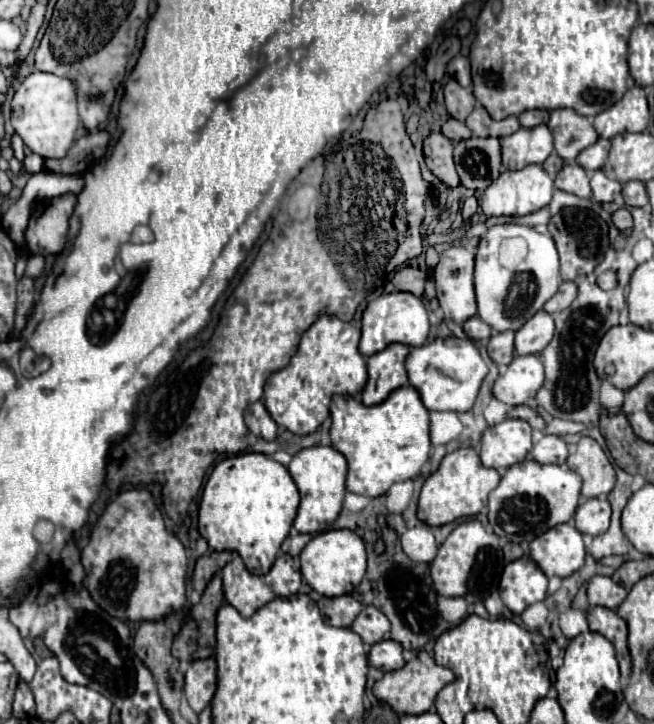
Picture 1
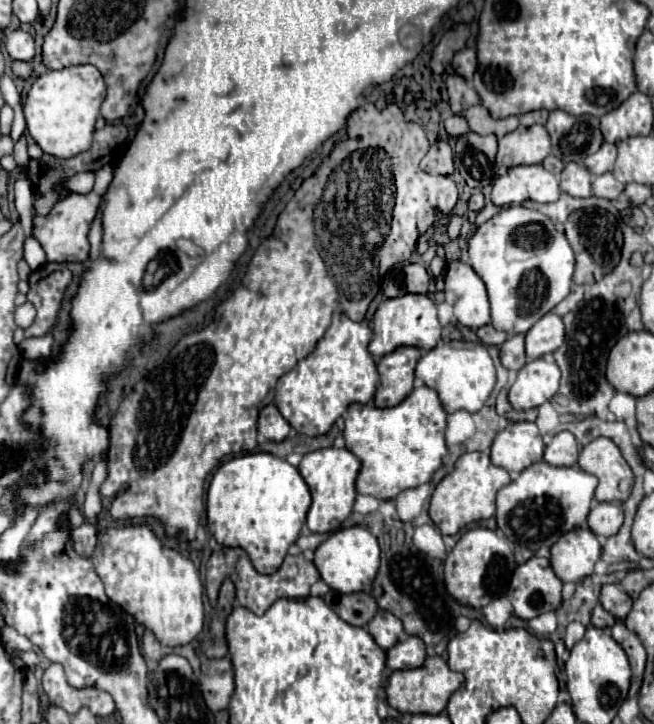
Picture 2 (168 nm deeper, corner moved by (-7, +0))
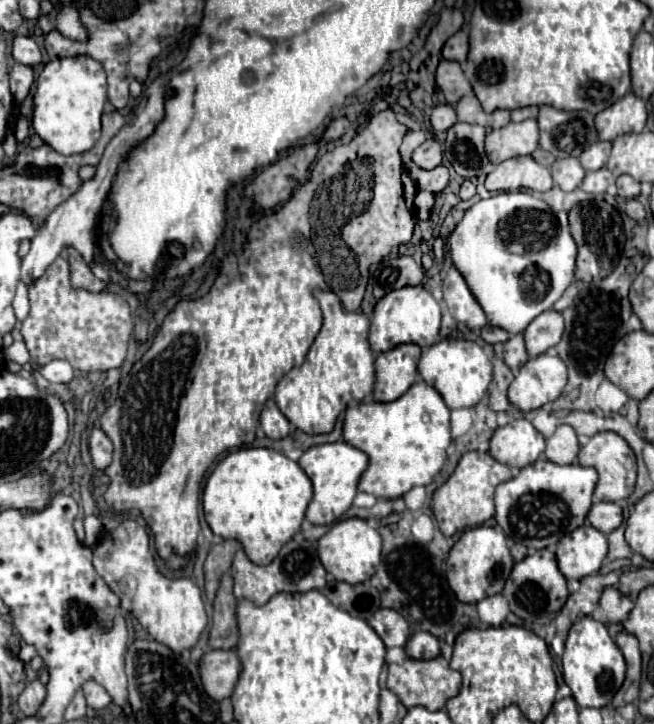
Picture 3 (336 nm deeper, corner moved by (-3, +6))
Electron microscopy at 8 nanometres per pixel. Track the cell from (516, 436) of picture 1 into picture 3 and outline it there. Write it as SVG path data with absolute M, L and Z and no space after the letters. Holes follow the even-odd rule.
M519 417L505 427L497 427L491 437L489 453L509 467L525 467L533 463L543 449L543 435L525 417Z

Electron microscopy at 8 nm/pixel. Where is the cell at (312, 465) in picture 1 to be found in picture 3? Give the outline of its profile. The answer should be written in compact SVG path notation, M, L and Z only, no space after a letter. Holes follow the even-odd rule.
M335 441L307 449L301 455L299 465L313 483L313 499L307 507L305 519L313 525L331 525L351 507L357 493L357 481L367 469L367 455L345 441Z

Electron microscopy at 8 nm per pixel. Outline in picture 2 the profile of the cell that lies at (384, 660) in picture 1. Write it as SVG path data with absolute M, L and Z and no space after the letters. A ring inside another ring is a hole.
M405 637L393 649L387 651L387 667L393 671L421 667L425 657L425 643L419 637Z

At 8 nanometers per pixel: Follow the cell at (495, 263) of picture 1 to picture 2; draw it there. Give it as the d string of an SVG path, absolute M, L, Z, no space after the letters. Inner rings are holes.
M513 205L479 225L469 237L467 263L487 287L493 327L507 335L517 335L527 333L569 295L575 255L565 233L557 231L547 215L523 205Z

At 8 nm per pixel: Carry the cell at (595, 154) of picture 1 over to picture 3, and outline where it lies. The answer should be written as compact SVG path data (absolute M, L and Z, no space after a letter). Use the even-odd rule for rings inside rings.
M597 141L597 143L593 143L593 147L587 147L581 153L579 161L585 167L585 171L597 171L597 169L605 167L607 157L609 157L609 151L611 151L611 143Z

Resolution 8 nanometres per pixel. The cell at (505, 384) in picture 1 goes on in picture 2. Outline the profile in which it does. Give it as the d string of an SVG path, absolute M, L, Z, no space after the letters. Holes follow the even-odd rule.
M535 359L529 361L517 375L517 381L509 389L509 401L515 409L527 411L549 401L559 389L561 371L553 361Z

